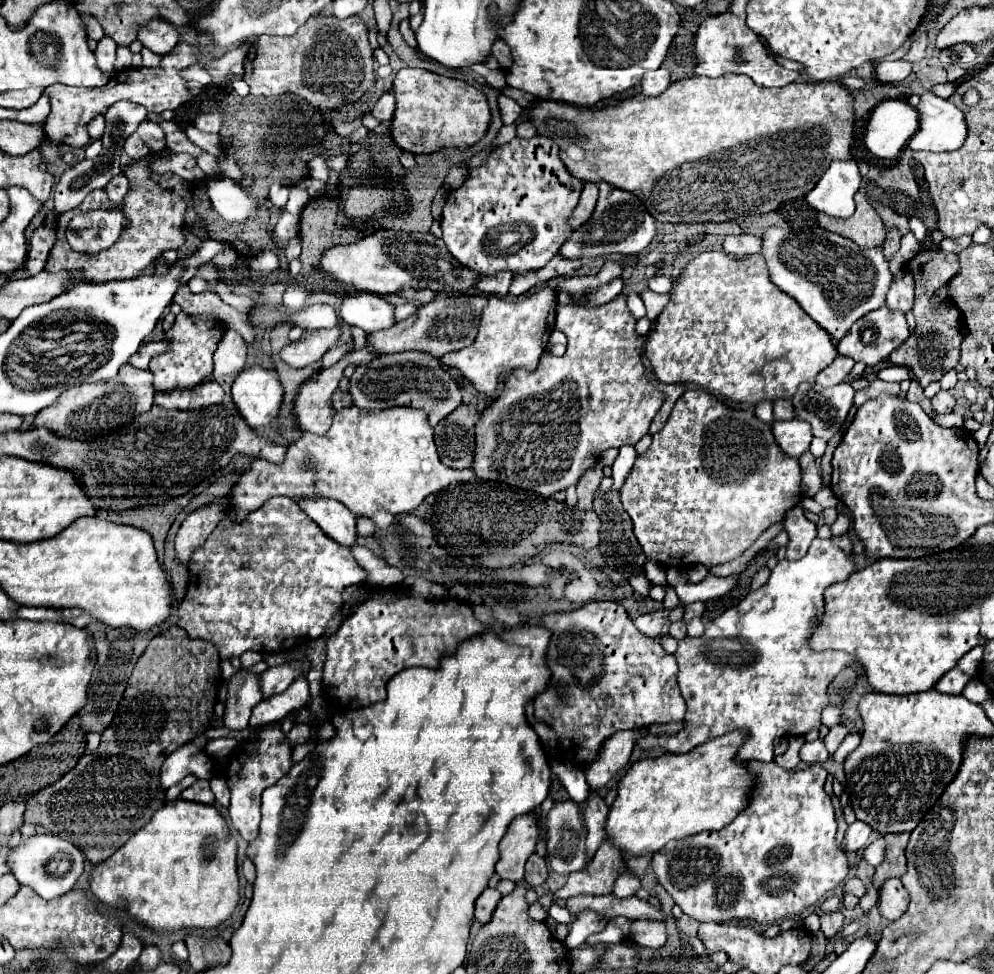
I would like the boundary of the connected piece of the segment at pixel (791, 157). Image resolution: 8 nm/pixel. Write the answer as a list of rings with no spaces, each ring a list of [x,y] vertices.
[[[724,74],[720,78],[702,78],[702,76],[692,76],[684,78],[680,82],[672,82],[660,96],[644,96],[636,94],[630,98],[624,98],[616,104],[604,106],[604,108],[578,108],[572,104],[562,104],[562,102],[552,102],[552,100],[542,100],[532,108],[532,122],[538,128],[540,136],[548,136],[560,146],[560,158],[566,164],[566,168],[580,178],[582,182],[608,182],[616,188],[628,190],[636,194],[648,212],[658,220],[658,222],[728,222],[738,216],[754,216],[754,214],[766,214],[776,210],[780,204],[806,196],[812,186],[822,178],[824,170],[830,166],[834,160],[848,160],[850,158],[850,146],[852,146],[852,130],[854,130],[854,98],[848,92],[848,88],[836,84],[836,82],[820,82],[820,84],[806,84],[806,82],[792,82],[784,88],[760,88],[756,86],[748,76],[742,74]]]

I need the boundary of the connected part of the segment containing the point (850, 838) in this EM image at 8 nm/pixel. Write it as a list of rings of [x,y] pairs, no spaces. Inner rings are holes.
[[[856,820],[854,824],[850,824],[848,830],[846,830],[846,838],[844,838],[844,848],[846,848],[846,852],[852,852],[852,850],[860,852],[860,850],[868,844],[870,832],[872,832],[872,828],[870,828],[866,822]]]

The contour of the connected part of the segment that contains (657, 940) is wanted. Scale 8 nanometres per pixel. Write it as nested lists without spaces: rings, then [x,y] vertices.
[[[634,920],[630,926],[630,938],[646,948],[660,948],[666,942],[666,926],[656,920]]]

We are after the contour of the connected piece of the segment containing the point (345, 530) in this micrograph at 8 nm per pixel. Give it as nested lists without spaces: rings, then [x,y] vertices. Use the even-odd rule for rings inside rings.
[[[304,498],[298,504],[328,538],[348,548],[356,544],[356,516],[344,504],[326,498]]]

